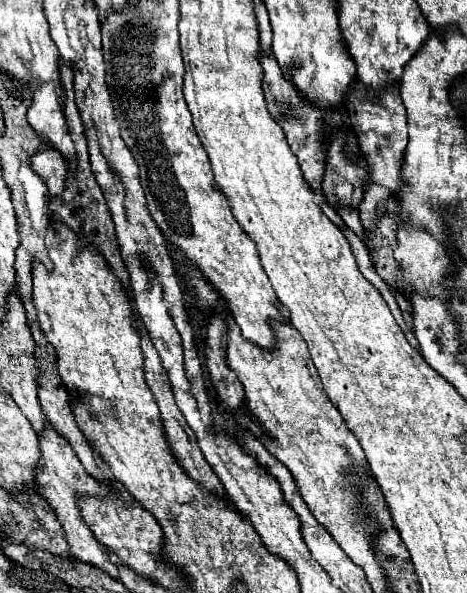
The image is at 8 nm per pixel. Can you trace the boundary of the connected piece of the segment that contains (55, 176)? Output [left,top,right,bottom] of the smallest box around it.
[33,150,67,196]

